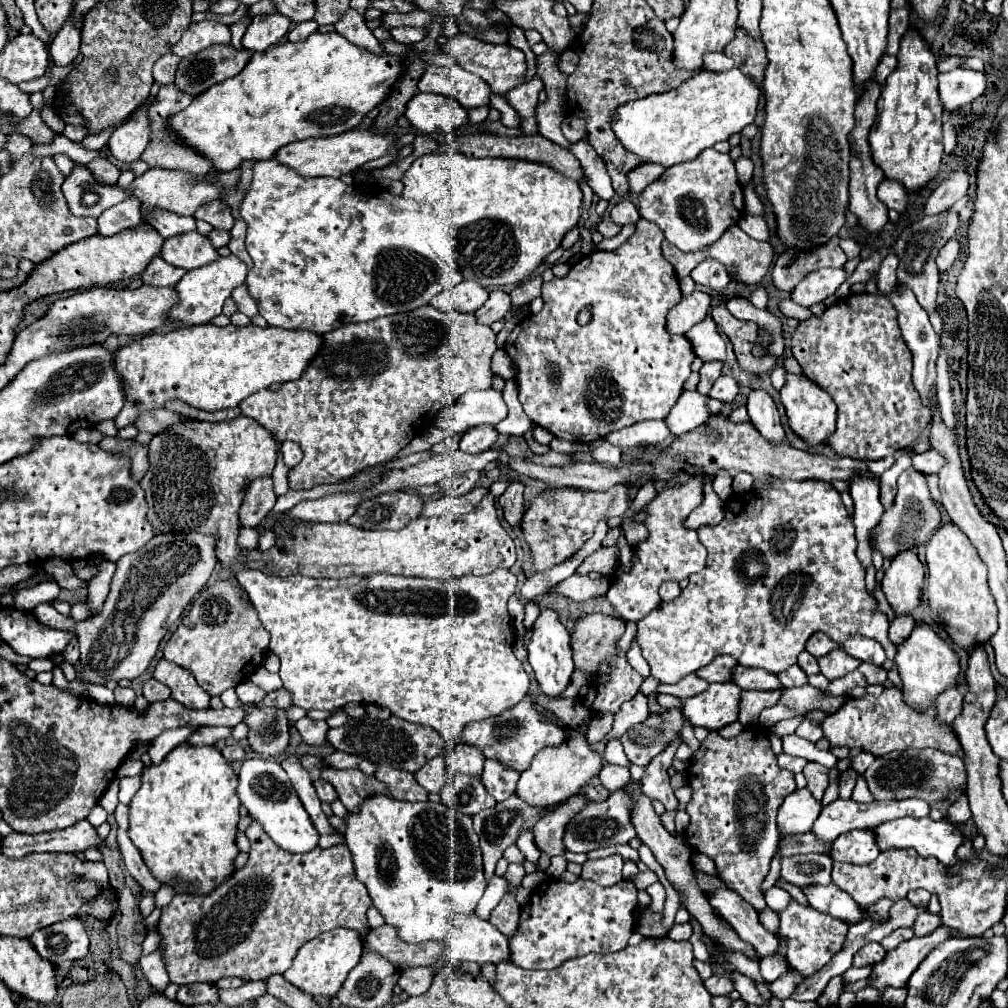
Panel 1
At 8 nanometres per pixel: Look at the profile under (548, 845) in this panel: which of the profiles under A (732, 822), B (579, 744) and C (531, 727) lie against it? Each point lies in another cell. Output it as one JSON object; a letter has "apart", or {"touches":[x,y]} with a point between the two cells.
{"A":"apart","B":{"touches":[569,798]},"C":"apart"}

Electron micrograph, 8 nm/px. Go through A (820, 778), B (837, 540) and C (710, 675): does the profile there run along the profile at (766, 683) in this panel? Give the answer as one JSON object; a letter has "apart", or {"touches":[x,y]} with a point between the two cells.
{"A":"apart","B":{"touches":[759,667]},"C":{"touches":[732,671]}}

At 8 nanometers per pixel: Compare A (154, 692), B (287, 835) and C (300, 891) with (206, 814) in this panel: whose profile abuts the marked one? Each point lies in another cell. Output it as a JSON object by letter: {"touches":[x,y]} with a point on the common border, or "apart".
{"A":"apart","B":{"touches":[236,790]},"C":{"touches":[210,891]}}

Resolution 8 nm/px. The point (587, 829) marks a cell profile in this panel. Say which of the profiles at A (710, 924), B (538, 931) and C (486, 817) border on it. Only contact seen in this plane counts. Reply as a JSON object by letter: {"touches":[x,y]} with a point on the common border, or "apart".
{"A":{"touches":[632,810]},"B":"apart","C":"apart"}

